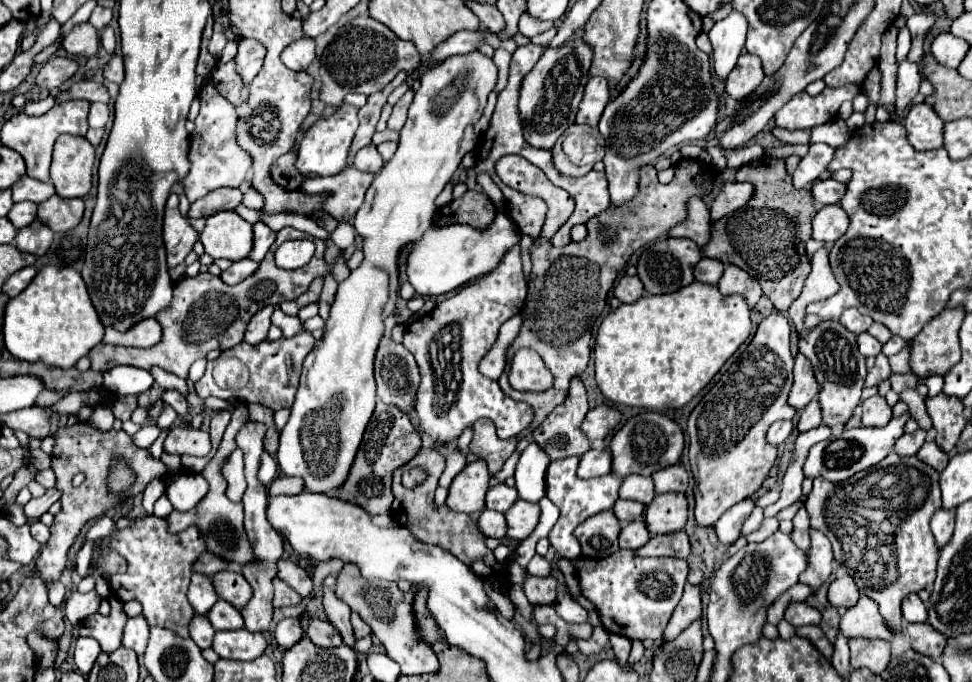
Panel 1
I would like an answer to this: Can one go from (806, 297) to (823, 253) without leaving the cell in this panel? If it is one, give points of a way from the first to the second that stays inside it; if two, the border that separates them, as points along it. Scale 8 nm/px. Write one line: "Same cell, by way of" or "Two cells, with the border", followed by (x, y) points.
Same cell, by way of (820, 276)

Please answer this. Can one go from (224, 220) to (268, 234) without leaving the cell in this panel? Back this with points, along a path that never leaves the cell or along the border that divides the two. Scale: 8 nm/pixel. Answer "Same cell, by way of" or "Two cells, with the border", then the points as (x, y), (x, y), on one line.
Two cells, with the border (247, 258), (253, 248), (254, 235), (252, 224)

